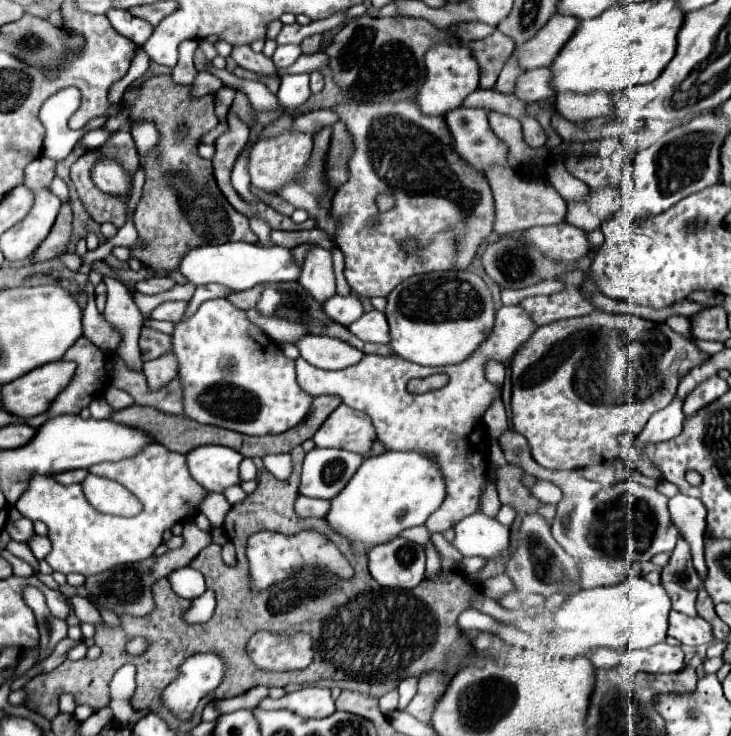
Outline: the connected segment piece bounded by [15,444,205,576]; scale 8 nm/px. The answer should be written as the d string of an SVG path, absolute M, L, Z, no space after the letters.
M159 444L145 446L133 458L95 464L91 466L91 472L123 484L131 494L139 498L143 510L133 518L101 514L85 500L81 484L65 486L51 476L31 478L29 488L23 492L15 506L25 518L33 522L41 520L49 526L49 540L53 544L53 550L45 560L55 572L79 572L83 576L93 576L111 570L117 564L149 558L163 542L163 532L175 522L197 514L197 506L205 496L205 490L191 478L185 456L167 452Z

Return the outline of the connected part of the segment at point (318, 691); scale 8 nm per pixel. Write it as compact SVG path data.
M309 686L309 688L289 692L279 700L265 698L259 706L263 706L265 710L279 710L279 708L295 710L305 718L325 718L335 712L335 700L331 690L319 686Z

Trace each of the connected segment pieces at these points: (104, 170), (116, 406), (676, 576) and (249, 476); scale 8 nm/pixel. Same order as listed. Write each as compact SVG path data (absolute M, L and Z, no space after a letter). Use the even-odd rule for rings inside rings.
M115 160L97 162L91 172L91 178L97 184L97 188L107 194L125 194L129 186L129 176L121 168L121 164Z
M107 386L107 390L103 392L103 398L109 402L109 406L113 410L121 410L123 406L131 406L133 404L133 398L125 390L119 390L115 386Z
M679 538L673 554L671 554L671 560L669 564L663 568L663 574L661 574L661 580L673 580L673 582L679 582L685 590L697 590L701 588L701 580L693 568L693 562L691 562L691 550L689 550L689 544Z
M245 458L241 462L241 466L239 466L239 478L241 480L255 480L257 478L257 468L255 468L255 464L249 458Z

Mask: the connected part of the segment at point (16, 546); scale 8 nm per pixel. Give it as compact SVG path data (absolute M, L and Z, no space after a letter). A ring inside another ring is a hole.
M11 540L6 549L11 552L13 555L25 560L27 563L29 563L33 570L34 574L37 574L39 572L39 566L38 566L38 560L33 556L33 553L29 548L27 548L28 545L26 543L17 542L14 540Z

